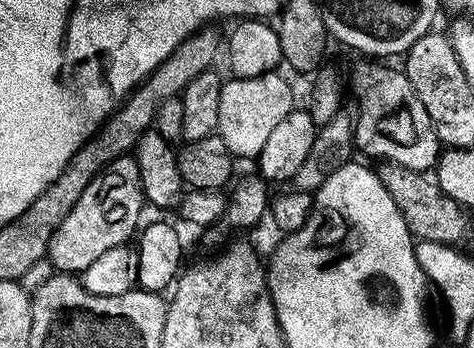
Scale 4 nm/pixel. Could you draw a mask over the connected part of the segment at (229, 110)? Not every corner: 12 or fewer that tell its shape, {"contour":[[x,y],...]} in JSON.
{"contour":[[270,72],[221,88],[218,134],[254,159],[293,109]]}

